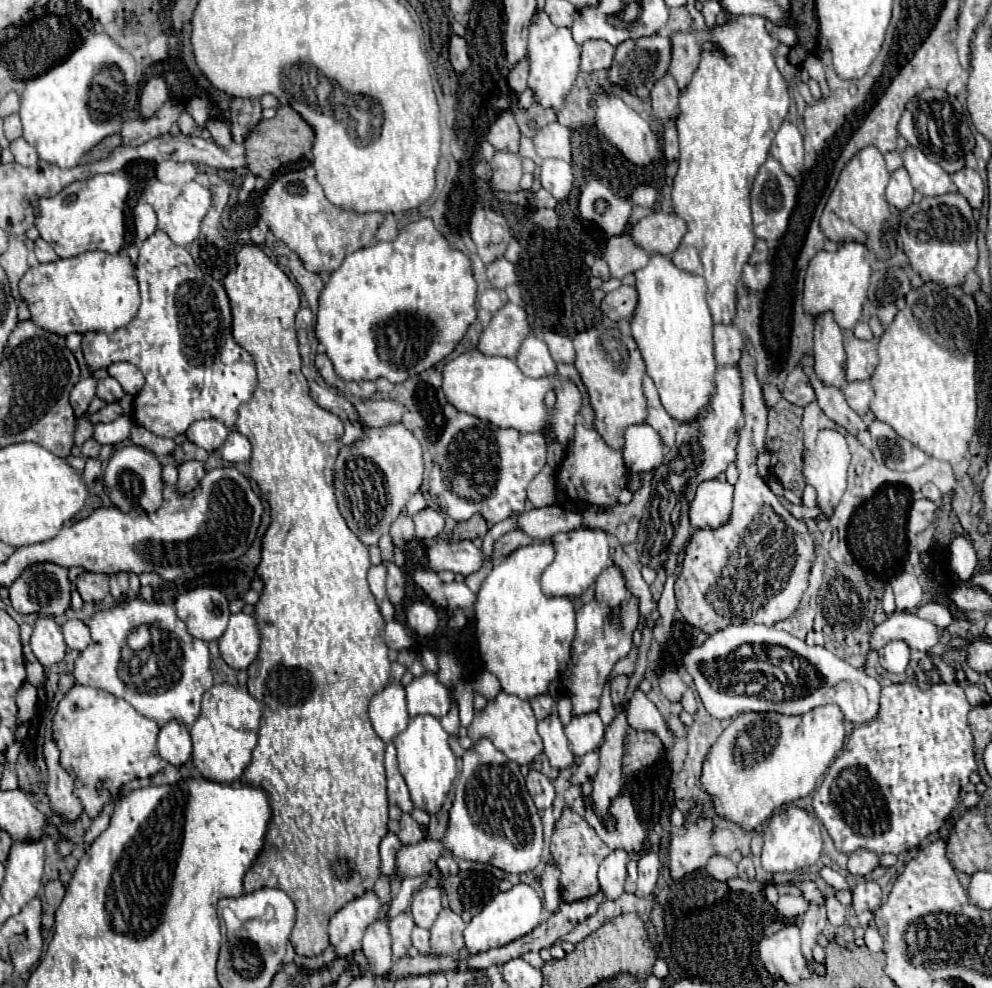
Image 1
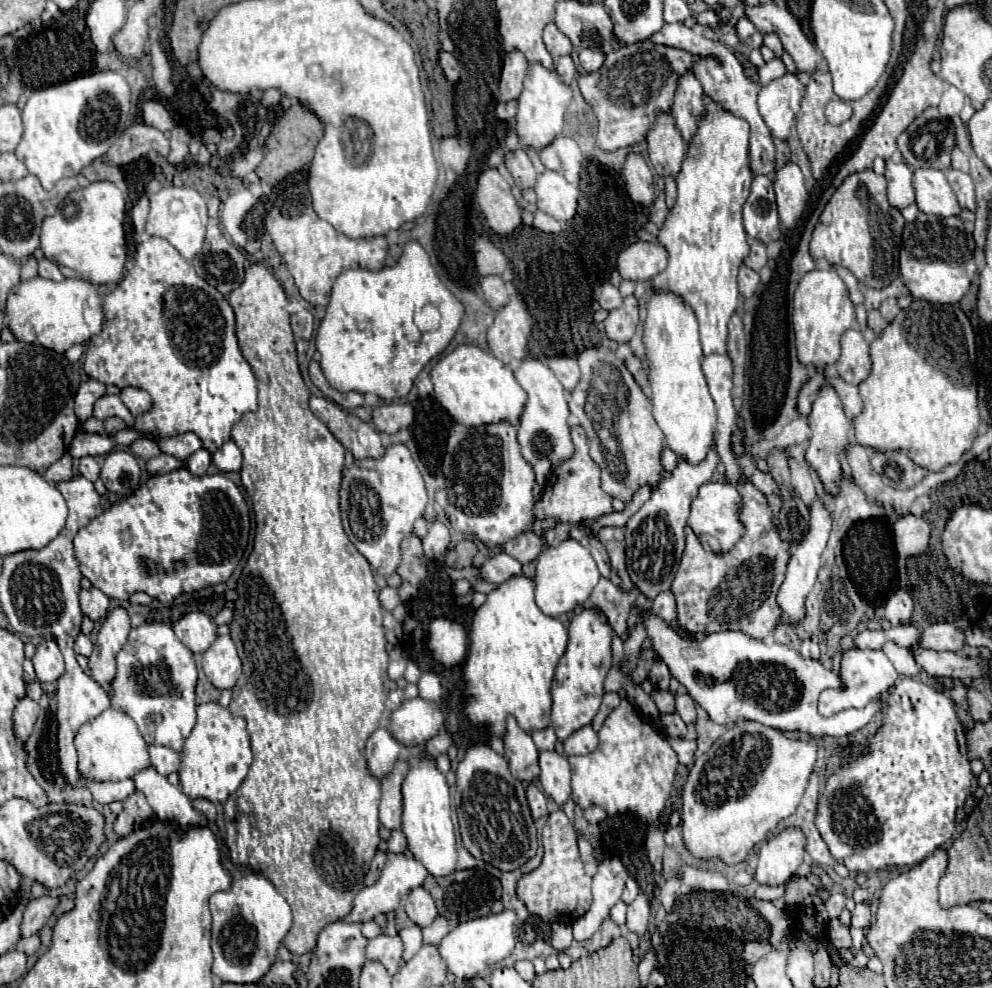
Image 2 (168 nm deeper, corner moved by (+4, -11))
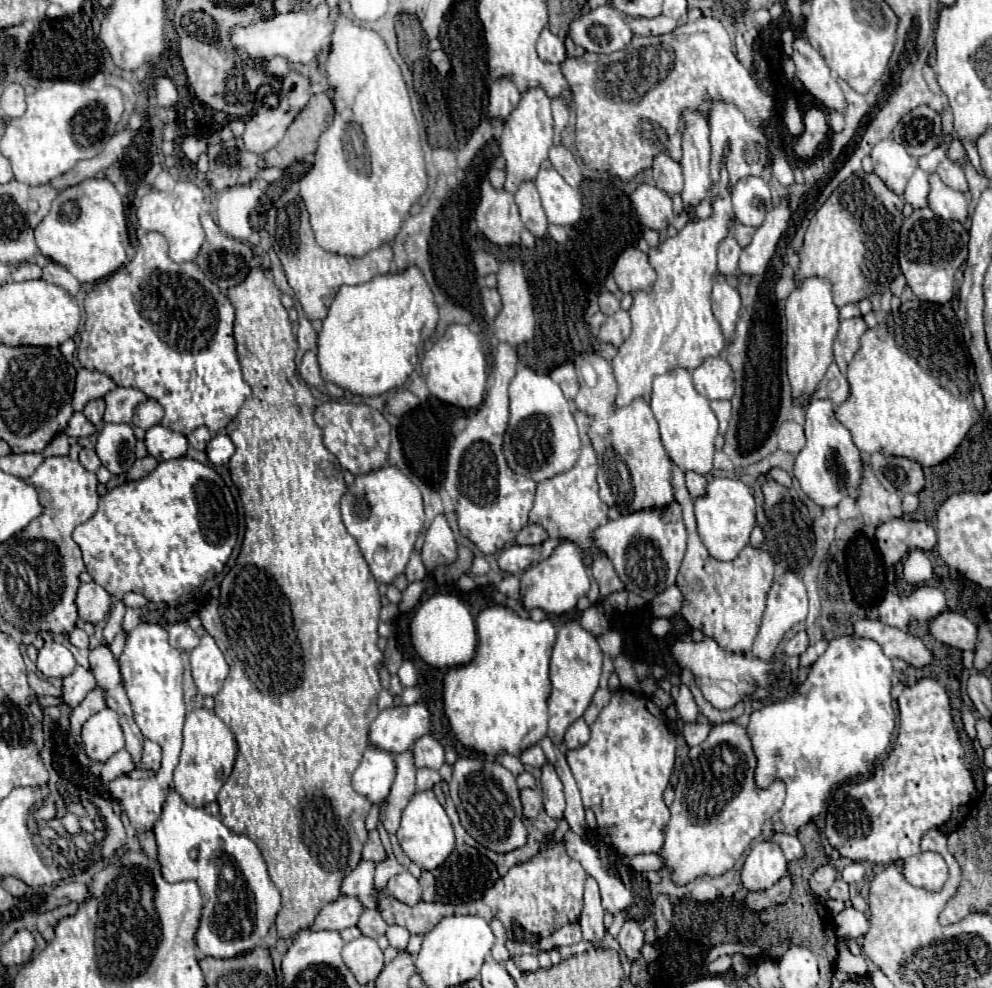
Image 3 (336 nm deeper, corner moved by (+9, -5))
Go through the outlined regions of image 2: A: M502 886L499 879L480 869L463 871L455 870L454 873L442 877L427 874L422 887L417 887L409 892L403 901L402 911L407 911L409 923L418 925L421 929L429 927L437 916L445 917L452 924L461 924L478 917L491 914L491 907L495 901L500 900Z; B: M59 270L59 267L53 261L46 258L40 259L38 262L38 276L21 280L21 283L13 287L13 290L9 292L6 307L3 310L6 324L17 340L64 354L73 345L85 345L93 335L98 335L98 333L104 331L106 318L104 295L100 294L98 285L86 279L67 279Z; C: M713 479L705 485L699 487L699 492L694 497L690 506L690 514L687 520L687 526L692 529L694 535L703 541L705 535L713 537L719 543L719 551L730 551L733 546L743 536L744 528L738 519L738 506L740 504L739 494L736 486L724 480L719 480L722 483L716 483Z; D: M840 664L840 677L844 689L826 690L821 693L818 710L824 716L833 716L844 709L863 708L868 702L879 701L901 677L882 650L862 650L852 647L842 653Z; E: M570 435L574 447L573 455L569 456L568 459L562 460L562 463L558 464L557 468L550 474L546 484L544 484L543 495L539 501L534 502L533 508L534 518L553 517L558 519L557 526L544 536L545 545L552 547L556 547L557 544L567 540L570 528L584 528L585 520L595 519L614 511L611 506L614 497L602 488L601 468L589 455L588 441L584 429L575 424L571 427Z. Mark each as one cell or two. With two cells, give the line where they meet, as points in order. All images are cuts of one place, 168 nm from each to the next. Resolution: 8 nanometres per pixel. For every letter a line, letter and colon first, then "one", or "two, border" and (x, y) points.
A: two, border (422, 885), (435, 904), (438, 915)
B: two, border (38, 276), (52, 280), (66, 278)
C: one
D: one
E: one

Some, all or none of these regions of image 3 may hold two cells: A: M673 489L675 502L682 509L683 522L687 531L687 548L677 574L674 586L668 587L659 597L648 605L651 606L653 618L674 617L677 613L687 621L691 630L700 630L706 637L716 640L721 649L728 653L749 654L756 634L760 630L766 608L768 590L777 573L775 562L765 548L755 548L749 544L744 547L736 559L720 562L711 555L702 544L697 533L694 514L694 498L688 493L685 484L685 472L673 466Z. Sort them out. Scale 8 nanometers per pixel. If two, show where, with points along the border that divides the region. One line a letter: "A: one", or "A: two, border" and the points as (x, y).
A: two, border (676, 584), (683, 597), (681, 612)

